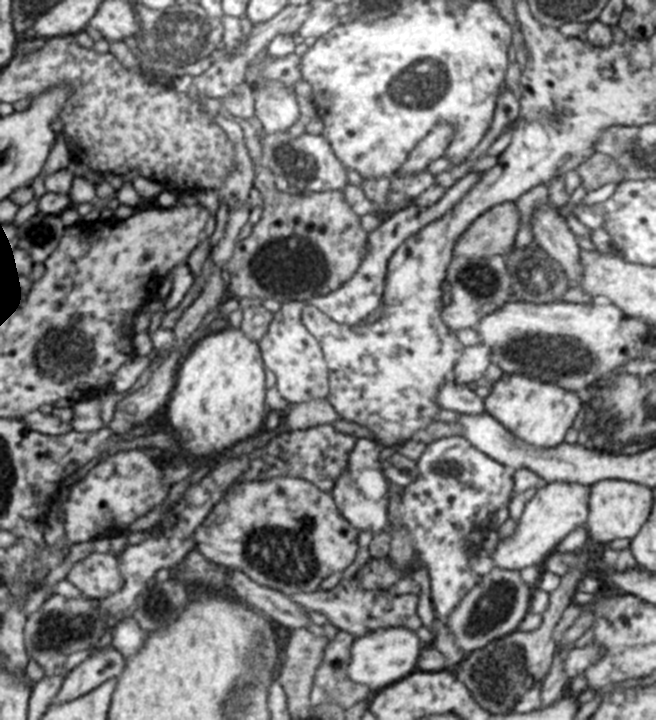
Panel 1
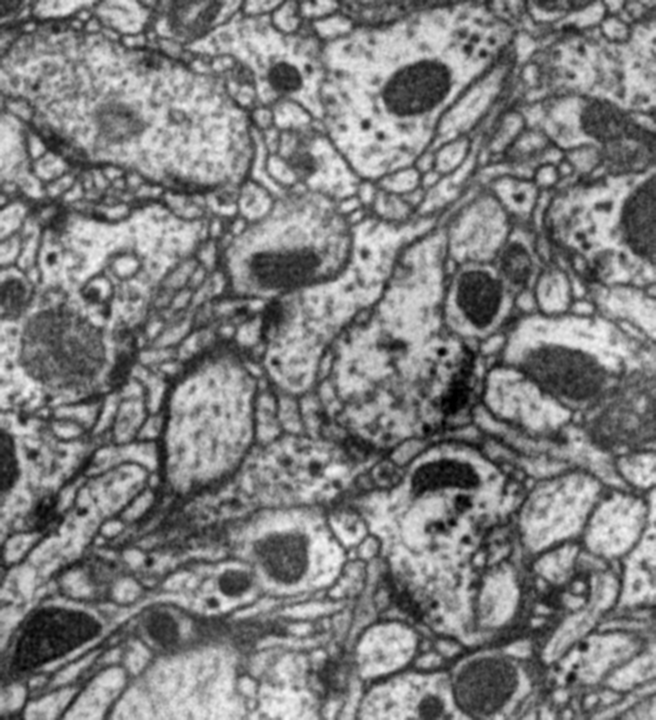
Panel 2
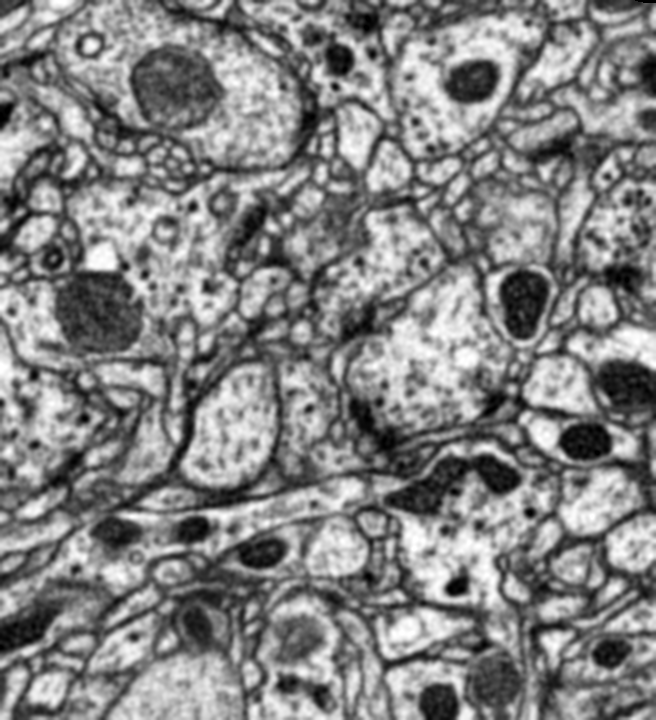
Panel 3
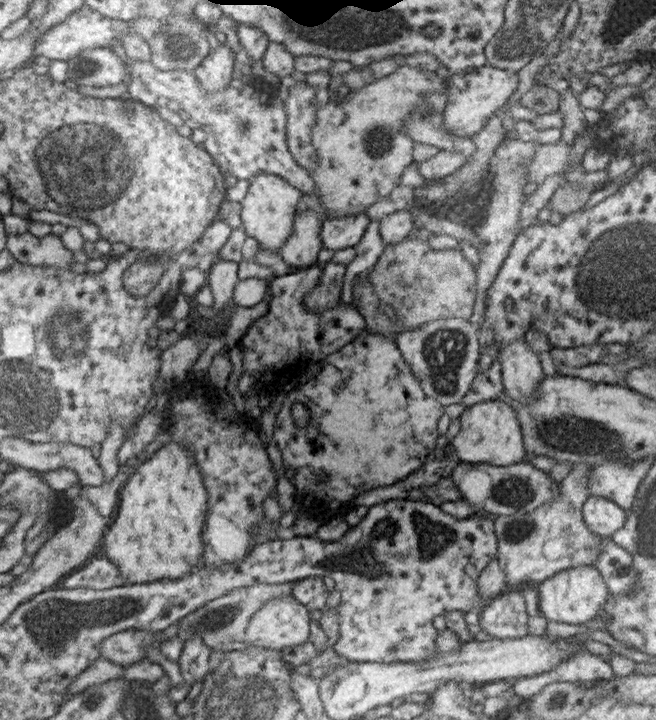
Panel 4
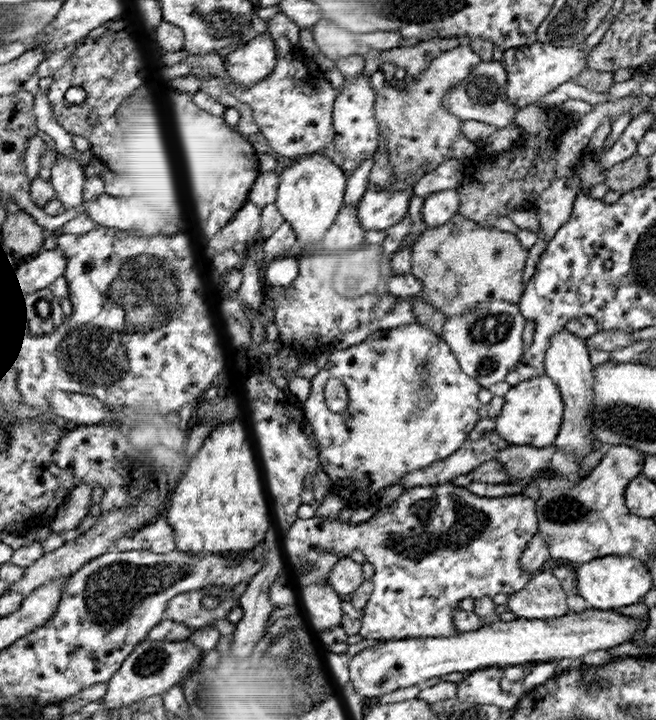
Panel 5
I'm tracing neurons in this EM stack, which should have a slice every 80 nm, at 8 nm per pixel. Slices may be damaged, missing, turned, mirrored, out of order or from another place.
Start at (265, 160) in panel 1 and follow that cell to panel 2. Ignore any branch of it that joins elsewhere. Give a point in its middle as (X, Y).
(317, 163)

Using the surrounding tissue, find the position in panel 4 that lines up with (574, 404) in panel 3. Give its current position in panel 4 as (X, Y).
(505, 455)

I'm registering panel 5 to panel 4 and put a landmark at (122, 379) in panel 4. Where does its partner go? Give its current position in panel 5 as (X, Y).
(204, 339)

